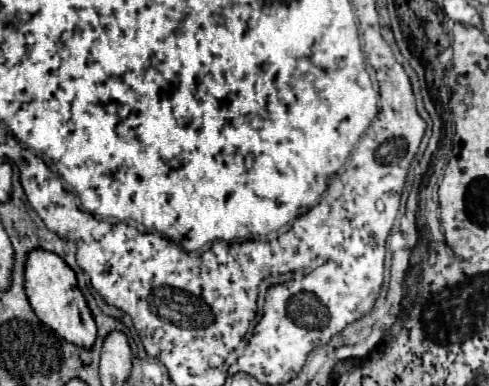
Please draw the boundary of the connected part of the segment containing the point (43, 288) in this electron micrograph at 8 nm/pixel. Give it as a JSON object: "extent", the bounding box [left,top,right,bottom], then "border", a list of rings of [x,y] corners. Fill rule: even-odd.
{"extent":[24,248,96,348],"border":[[[42,248],[30,250],[24,264],[24,288],[26,288],[26,296],[30,300],[32,310],[46,326],[56,330],[56,334],[60,334],[64,340],[72,344],[78,344],[84,348],[92,346],[92,342],[96,340],[94,318],[90,314],[90,308],[84,296],[80,294],[76,286],[76,274],[58,254],[42,250]],[[70,300],[72,304],[68,306]]]}

